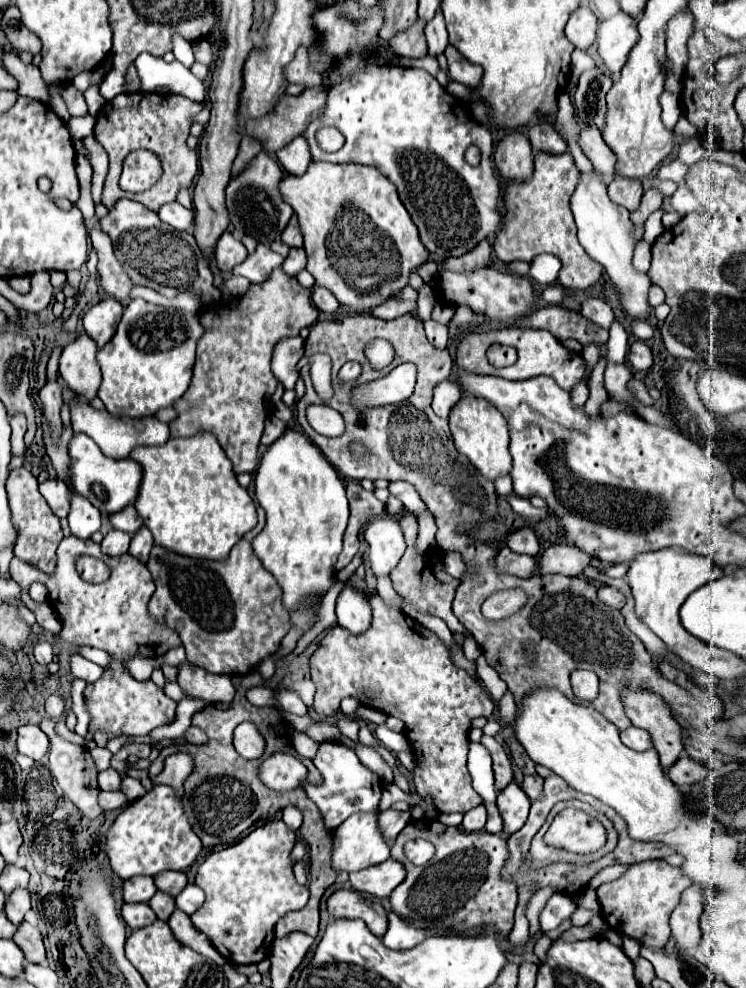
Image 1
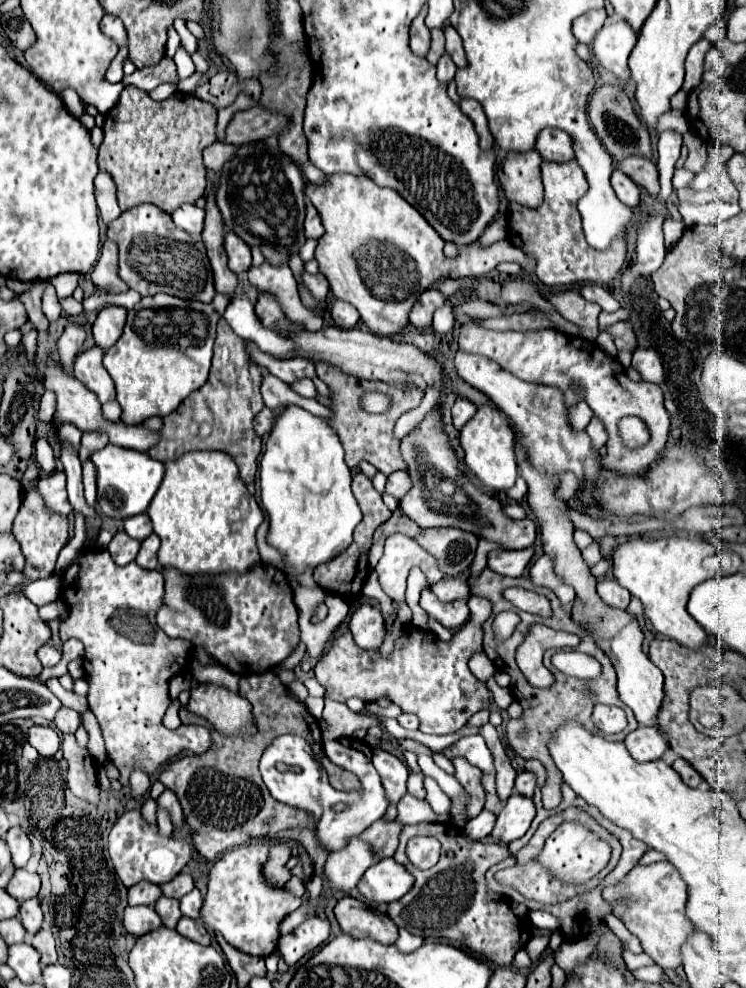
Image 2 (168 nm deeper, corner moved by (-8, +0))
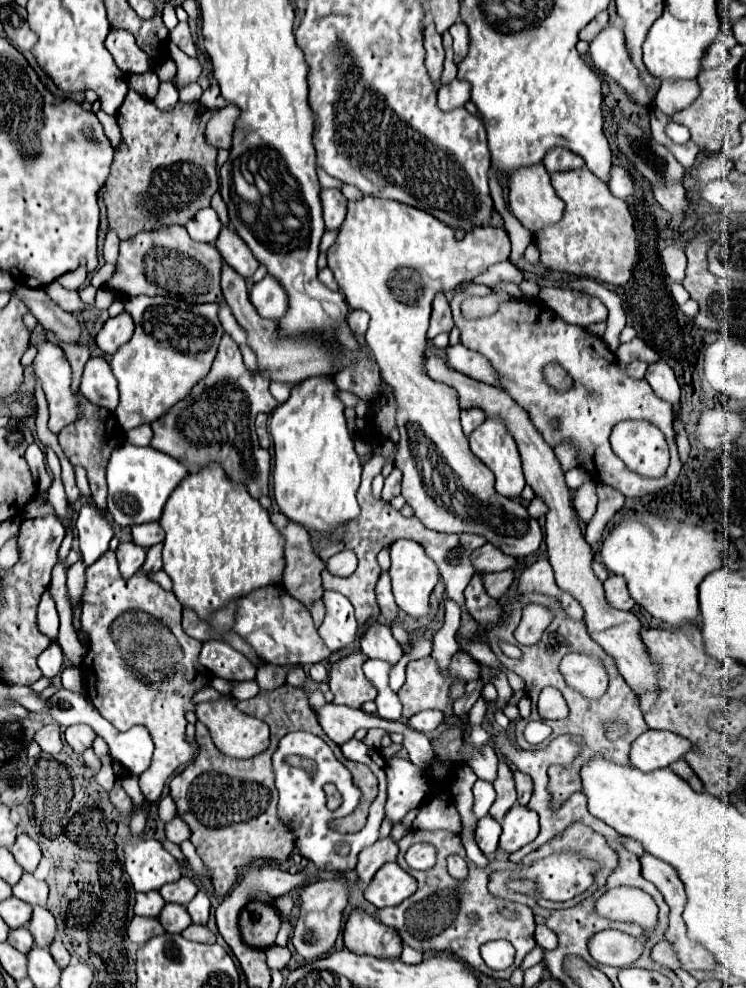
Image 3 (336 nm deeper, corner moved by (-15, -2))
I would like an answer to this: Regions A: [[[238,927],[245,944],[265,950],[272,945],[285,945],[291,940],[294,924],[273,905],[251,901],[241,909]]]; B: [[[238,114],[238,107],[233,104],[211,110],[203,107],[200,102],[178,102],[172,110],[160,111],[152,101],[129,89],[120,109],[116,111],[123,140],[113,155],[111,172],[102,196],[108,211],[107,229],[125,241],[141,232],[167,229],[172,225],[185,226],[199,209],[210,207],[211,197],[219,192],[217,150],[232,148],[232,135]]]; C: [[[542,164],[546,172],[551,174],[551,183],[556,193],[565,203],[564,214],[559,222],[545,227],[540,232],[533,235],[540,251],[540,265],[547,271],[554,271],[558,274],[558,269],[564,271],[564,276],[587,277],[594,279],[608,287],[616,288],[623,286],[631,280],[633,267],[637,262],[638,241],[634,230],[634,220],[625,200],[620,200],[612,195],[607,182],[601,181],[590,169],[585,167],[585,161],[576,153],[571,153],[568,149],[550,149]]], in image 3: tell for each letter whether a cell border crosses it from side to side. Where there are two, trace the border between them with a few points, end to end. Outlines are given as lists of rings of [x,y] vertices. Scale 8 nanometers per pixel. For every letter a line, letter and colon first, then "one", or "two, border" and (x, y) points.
A: two, border (288, 922), (285, 921), (279, 927), (273, 940), (274, 943)
B: two, border (214, 110), (205, 125), (203, 136), (216, 150)
C: two, border (584, 166), (567, 170), (550, 173)

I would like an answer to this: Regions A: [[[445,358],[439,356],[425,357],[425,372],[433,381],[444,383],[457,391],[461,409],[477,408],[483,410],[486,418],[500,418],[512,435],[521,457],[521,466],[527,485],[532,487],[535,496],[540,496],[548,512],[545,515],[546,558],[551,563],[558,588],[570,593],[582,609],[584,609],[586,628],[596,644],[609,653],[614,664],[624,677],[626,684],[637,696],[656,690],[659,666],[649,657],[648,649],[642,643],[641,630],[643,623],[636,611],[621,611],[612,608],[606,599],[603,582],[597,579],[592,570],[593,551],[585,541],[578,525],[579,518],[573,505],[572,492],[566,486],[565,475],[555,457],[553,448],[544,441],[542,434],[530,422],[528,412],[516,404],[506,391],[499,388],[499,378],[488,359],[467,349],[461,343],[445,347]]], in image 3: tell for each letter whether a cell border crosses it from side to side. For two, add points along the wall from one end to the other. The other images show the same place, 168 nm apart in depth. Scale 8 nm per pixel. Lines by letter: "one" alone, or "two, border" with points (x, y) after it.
A: two, border (445, 358), (444, 361), (455, 371), (470, 376), (475, 380), (498, 386)

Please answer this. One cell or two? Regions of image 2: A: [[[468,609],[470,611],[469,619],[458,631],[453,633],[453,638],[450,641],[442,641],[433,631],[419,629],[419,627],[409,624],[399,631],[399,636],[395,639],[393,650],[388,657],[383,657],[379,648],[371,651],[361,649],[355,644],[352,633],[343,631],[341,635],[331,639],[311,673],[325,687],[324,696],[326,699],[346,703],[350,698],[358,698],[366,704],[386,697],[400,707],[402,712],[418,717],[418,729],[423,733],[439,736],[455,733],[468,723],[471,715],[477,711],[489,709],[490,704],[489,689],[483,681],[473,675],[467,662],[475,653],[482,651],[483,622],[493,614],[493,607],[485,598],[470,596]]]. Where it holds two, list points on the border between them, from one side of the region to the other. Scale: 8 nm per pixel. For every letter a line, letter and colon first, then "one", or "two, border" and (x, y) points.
A: one

